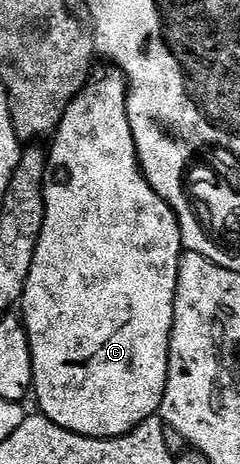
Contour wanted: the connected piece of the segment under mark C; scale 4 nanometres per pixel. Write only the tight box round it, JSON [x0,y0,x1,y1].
[22,67,184,439]

